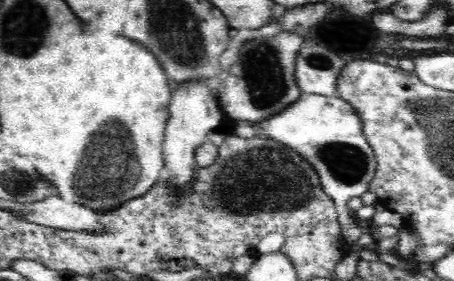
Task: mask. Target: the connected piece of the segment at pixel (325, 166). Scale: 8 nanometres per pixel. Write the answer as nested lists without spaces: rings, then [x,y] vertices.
[[[303,93],[283,113],[263,122],[255,122],[255,136],[289,145],[289,148],[297,151],[311,164],[319,175],[321,187],[335,203],[346,246],[357,245],[363,232],[353,221],[346,204],[353,196],[361,196],[369,191],[369,182],[375,176],[377,159],[363,133],[361,116],[353,109],[353,105],[337,96]]]

